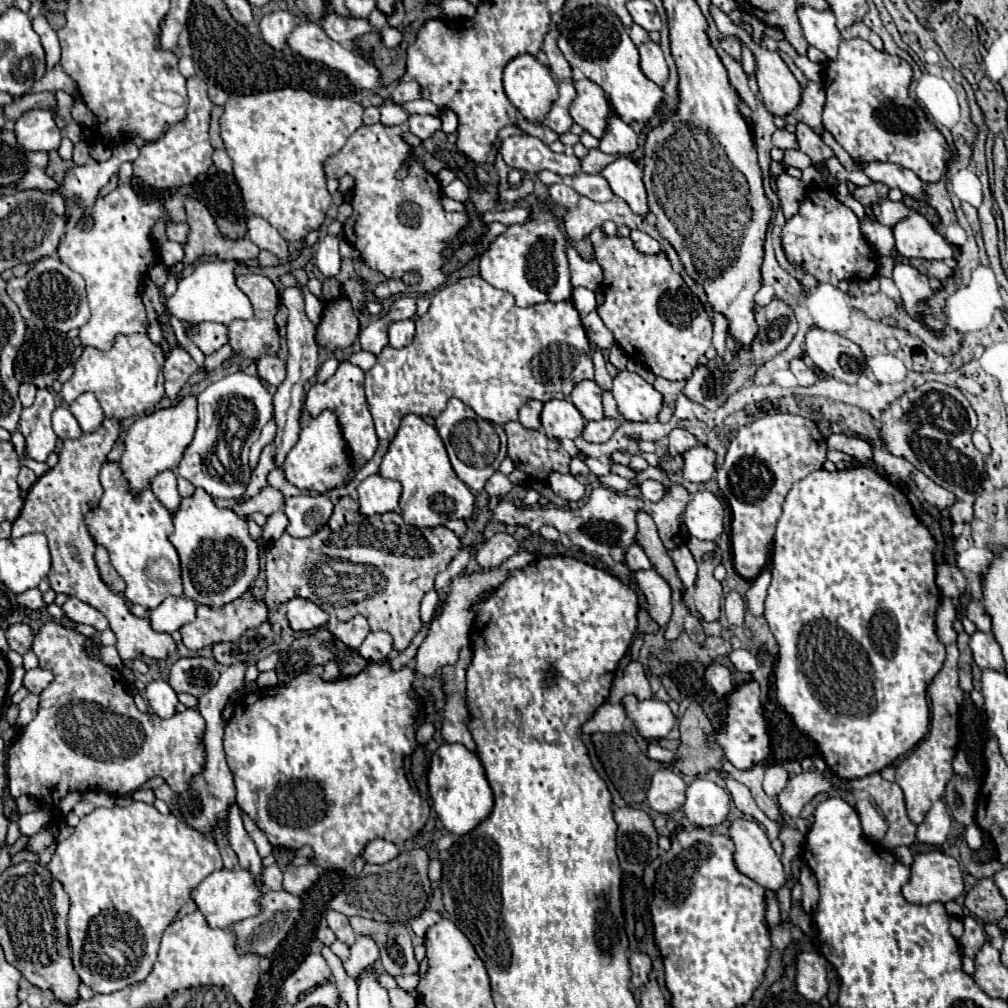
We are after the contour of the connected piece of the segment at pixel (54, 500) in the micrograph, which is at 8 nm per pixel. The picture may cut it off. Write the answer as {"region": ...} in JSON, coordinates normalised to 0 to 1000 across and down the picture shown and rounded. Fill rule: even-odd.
{"region":[[[104,416],[100,426],[94,430],[82,430],[78,436],[64,436],[63,445],[59,447],[59,459],[49,465],[45,471],[37,475],[37,479],[29,485],[25,501],[17,517],[13,519],[13,533],[23,533],[27,529],[39,527],[49,535],[49,545],[53,553],[49,580],[55,588],[74,590],[82,598],[98,604],[106,614],[110,626],[116,630],[116,646],[122,656],[130,656],[134,652],[150,652],[150,654],[166,654],[176,648],[176,640],[168,628],[154,628],[146,612],[134,612],[126,596],[110,586],[98,572],[98,564],[94,561],[94,535],[90,533],[84,511],[90,505],[98,503],[102,483],[98,479],[98,467],[106,457],[106,449],[114,441],[118,434],[118,420],[112,416]]]}

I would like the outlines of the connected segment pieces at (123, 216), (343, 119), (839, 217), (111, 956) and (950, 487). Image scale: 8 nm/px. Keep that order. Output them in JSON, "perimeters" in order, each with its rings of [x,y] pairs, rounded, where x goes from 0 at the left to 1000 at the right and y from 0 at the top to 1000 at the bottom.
{"perimeters":[[[[118,184],[110,191],[96,195],[94,203],[88,207],[88,213],[92,217],[90,225],[84,225],[82,217],[68,221],[64,233],[59,239],[59,257],[76,269],[86,283],[86,299],[90,307],[90,316],[78,326],[78,336],[82,344],[96,344],[100,348],[106,348],[112,344],[114,332],[132,332],[132,330],[146,330],[146,309],[140,299],[140,285],[148,273],[148,267],[152,267],[158,261],[158,249],[150,235],[150,229],[158,217],[168,221],[168,213],[164,209],[164,199],[146,199],[140,197],[130,184]]],[[[285,86],[247,94],[230,92],[223,102],[223,112],[219,114],[219,136],[223,140],[223,150],[231,158],[231,174],[241,189],[245,209],[265,217],[285,239],[299,239],[309,227],[318,225],[328,203],[320,168],[322,158],[336,152],[346,134],[360,124],[358,114],[360,106],[352,100],[342,96],[320,98],[301,88]]],[[[811,184],[803,186],[801,195],[793,205],[793,211],[779,221],[775,239],[783,259],[803,269],[813,281],[830,283],[834,277],[852,279],[870,273],[872,253],[858,239],[852,227],[852,217],[842,205],[830,199],[824,189],[818,189]]],[[[134,795],[128,801],[96,801],[88,809],[80,811],[72,828],[57,838],[57,844],[47,860],[53,870],[63,876],[70,892],[66,916],[74,947],[74,963],[94,985],[106,987],[138,975],[150,965],[162,924],[188,894],[189,882],[193,882],[211,864],[221,862],[221,854],[213,834],[201,830],[195,822],[182,818],[170,807],[160,809],[152,799]]],[[[930,378],[898,390],[874,410],[874,436],[878,445],[886,451],[898,453],[930,481],[949,491],[949,499],[941,505],[947,519],[963,519],[965,499],[975,487],[973,477],[977,469],[977,453],[963,439],[963,430],[969,424],[969,412],[957,392],[949,384]]]]}

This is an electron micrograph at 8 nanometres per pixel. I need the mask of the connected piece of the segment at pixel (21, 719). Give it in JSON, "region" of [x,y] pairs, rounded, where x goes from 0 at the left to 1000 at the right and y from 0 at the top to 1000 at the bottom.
{"region":[[[29,688],[21,697],[19,697],[19,711],[17,711],[17,719],[25,721],[35,709],[37,709],[37,703],[39,703],[39,689],[33,689]]]}

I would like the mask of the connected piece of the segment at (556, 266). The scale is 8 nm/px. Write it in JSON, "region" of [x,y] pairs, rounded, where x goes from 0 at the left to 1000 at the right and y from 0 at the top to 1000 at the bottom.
{"region":[[[537,199],[529,203],[527,213],[527,219],[505,225],[487,241],[487,247],[477,253],[475,273],[489,285],[509,291],[515,305],[525,305],[541,299],[563,299],[566,297],[568,285],[564,259],[561,253],[561,229],[551,213]]]}

